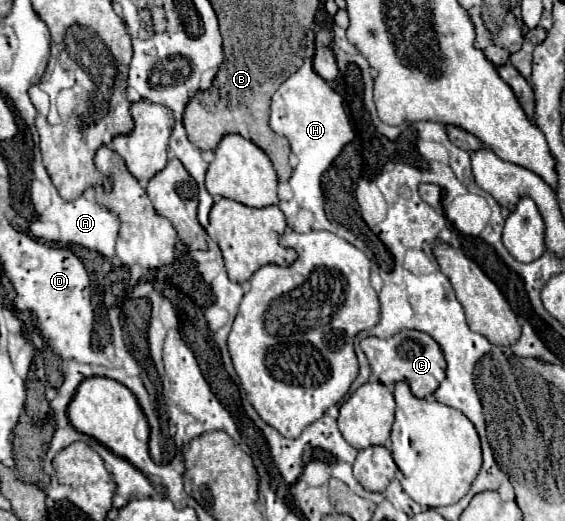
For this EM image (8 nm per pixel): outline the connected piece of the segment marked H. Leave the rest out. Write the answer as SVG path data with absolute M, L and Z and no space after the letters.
M309 52L305 56L303 66L289 76L279 90L273 94L271 102L271 128L279 136L285 136L291 144L291 152L297 156L297 166L293 170L293 176L289 178L289 184L295 192L293 202L297 210L309 210L313 214L313 230L326 230L336 233L339 225L335 221L325 218L325 200L323 200L323 188L321 188L321 176L325 168L337 158L337 154L343 150L347 142L353 140L353 128L349 124L349 118L343 108L343 99L331 86L315 74L311 66L313 54Z

